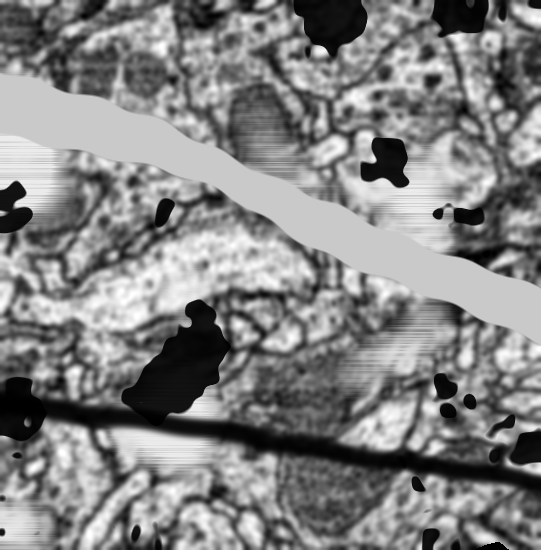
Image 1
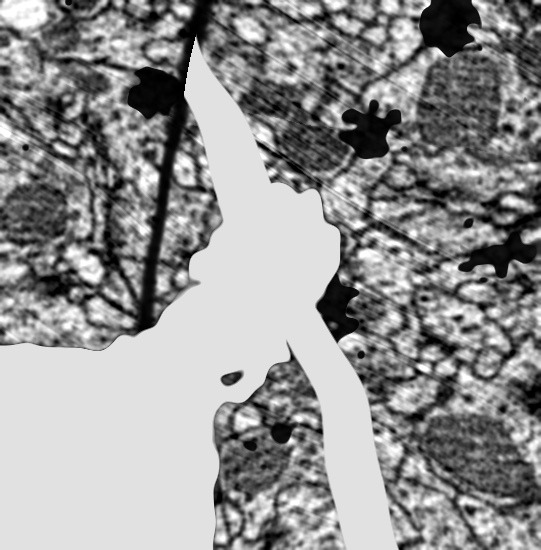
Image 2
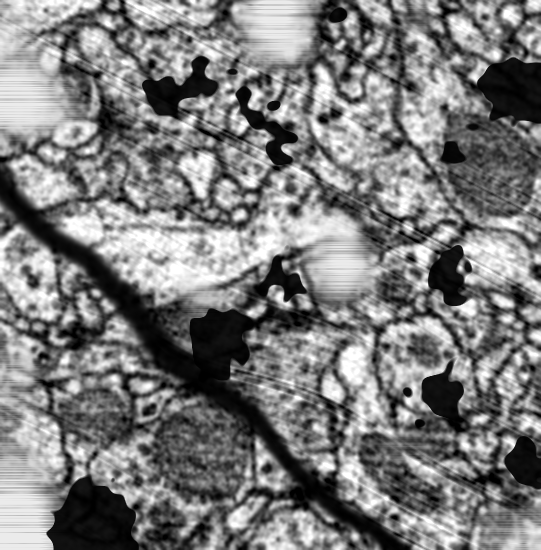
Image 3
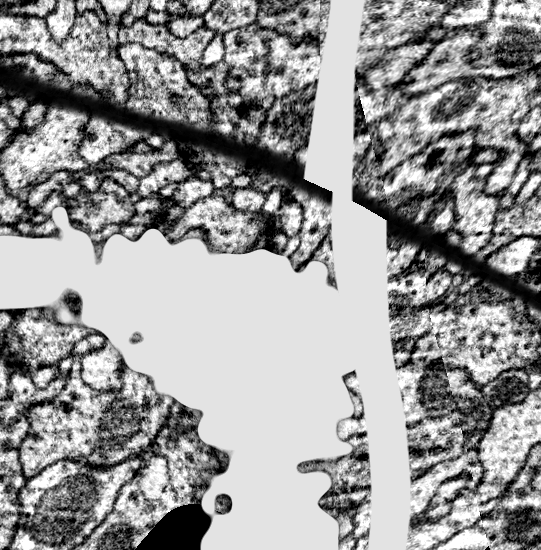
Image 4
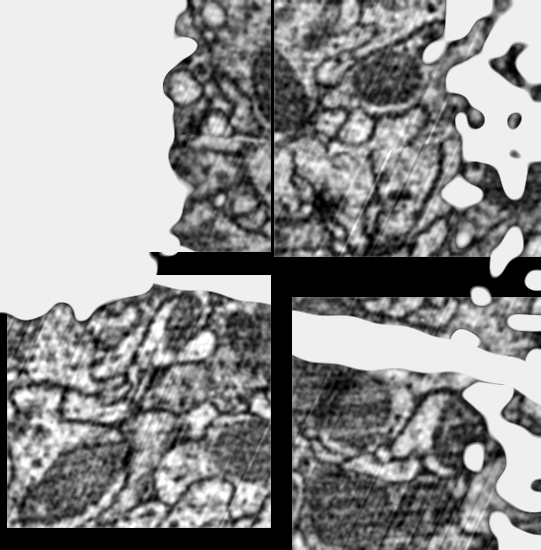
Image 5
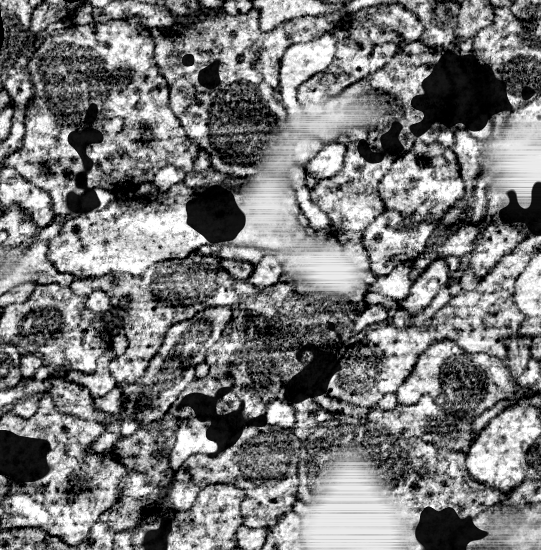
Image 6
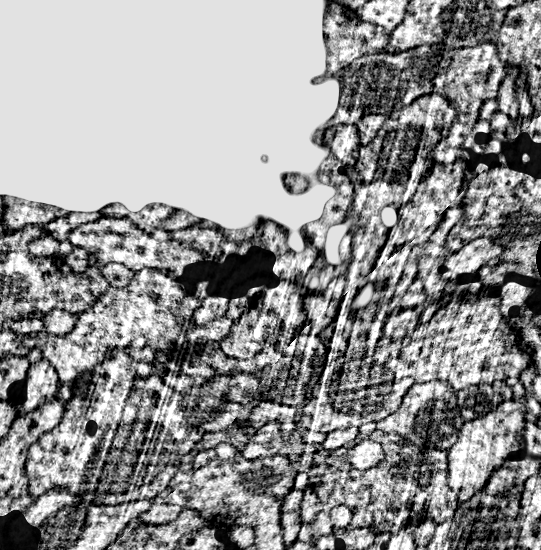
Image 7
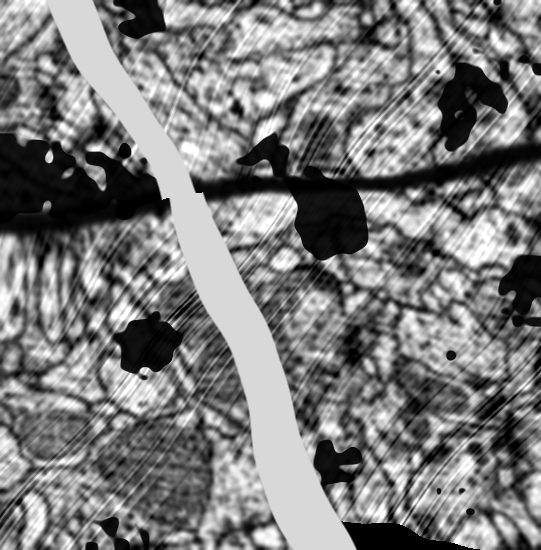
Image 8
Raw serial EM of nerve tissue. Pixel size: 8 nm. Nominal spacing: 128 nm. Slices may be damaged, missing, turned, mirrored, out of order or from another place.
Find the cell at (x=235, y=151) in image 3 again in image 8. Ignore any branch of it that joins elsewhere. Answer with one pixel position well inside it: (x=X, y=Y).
(x=315, y=138)

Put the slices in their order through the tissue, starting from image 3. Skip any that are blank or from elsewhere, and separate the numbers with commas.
3, 8, 1, 6, 5, 2, 7, 4

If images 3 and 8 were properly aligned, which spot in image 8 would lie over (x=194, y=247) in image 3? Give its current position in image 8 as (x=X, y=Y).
(x=238, y=209)

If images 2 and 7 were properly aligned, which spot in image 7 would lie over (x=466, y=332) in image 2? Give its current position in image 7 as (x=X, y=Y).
(x=132, y=325)

